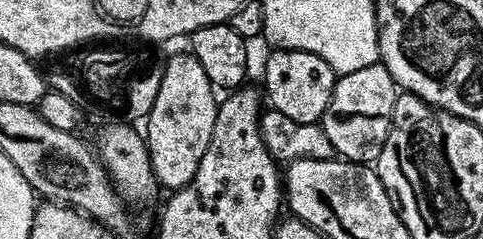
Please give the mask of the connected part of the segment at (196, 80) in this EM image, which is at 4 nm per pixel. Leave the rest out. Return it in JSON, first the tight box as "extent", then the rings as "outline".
{"extent":[145,54,219,192],"outline":[[[175,54],[164,61],[161,89],[145,119],[145,141],[151,157],[151,170],[160,187],[168,186],[168,191],[174,192],[190,184],[193,176],[197,176],[201,156],[205,156],[205,148],[209,148],[209,139],[213,137],[213,120],[217,120],[219,111],[215,94],[216,87],[212,86],[209,76],[205,76],[205,68],[201,68],[194,54]]]}

